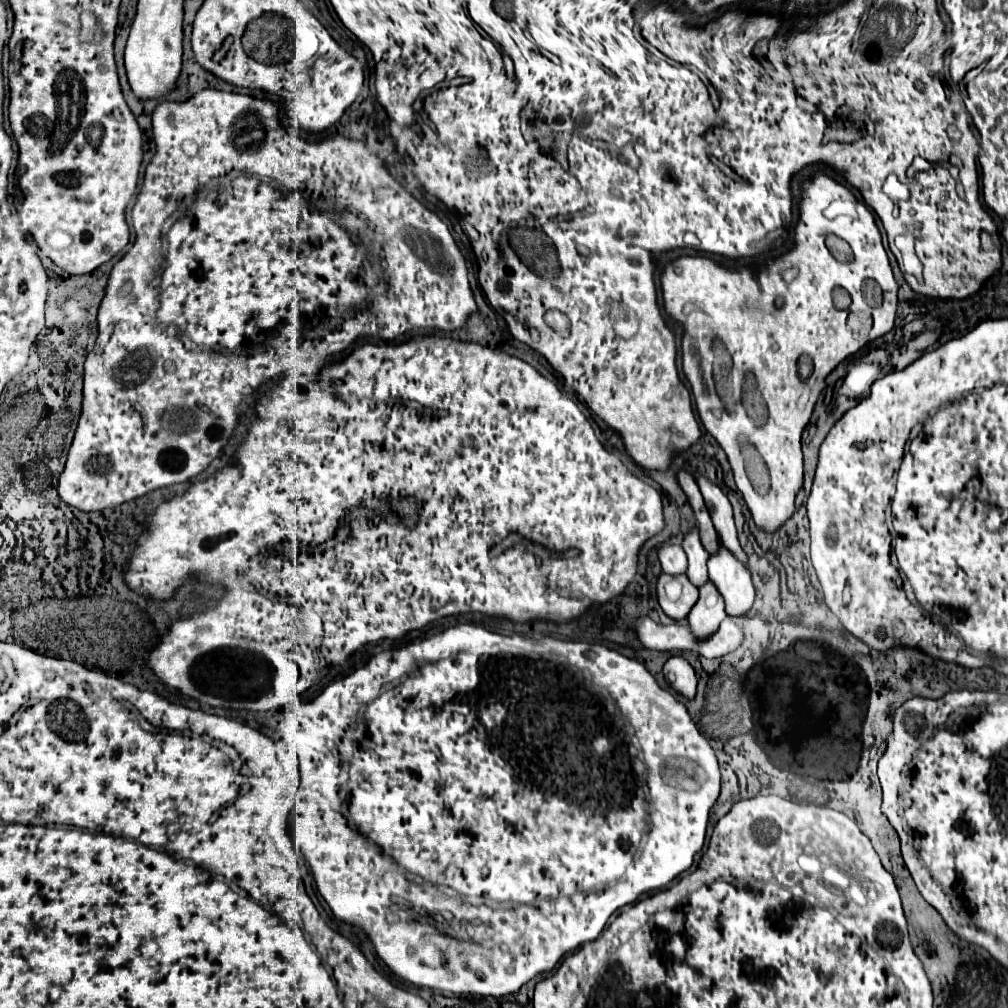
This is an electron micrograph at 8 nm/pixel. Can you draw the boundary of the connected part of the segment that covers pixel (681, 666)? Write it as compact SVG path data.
M672 656L664 664L664 676L678 694L684 694L686 698L694 698L694 694L696 694L696 674L694 674L694 668L690 666L690 662L684 656Z

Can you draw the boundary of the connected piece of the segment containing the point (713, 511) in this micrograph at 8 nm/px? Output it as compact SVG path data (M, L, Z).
M696 474L696 482L700 486L700 492L704 496L706 508L714 520L716 532L722 540L722 544L732 550L732 554L738 554L738 558L742 558L742 562L746 564L746 554L740 548L740 542L736 538L736 528L734 528L734 518L732 518L732 506L728 502L728 498L724 496L724 492L704 474Z

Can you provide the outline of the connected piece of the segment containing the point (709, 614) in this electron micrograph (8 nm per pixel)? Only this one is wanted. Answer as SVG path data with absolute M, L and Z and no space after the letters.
M708 580L700 586L700 598L688 614L688 624L698 638L706 638L708 634L712 634L712 630L716 630L716 626L720 626L726 616L728 614L724 610L724 598L716 590L716 586L712 586L712 580Z

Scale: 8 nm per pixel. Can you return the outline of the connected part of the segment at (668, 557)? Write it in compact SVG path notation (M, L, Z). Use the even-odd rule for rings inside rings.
M662 544L658 548L658 560L666 574L686 572L686 566L688 566L682 546L676 546L676 544Z

